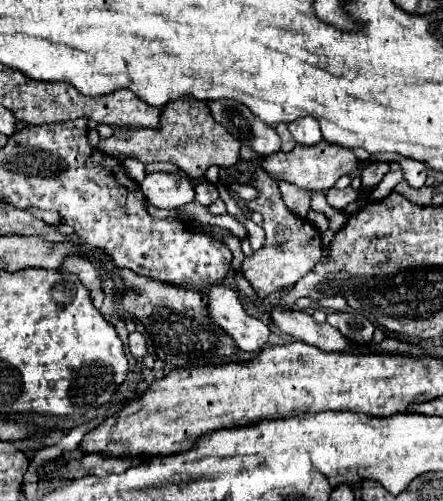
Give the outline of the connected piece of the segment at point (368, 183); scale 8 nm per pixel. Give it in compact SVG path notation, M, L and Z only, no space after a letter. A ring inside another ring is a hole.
M373 163L361 171L361 187L373 187L381 181L381 177L383 175L375 175L375 163Z

